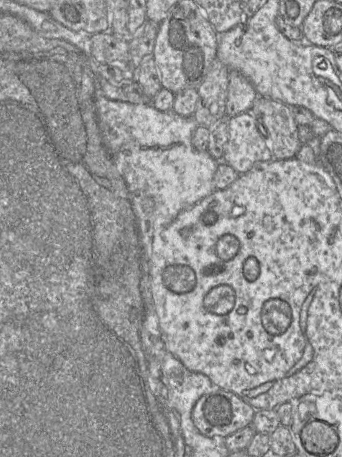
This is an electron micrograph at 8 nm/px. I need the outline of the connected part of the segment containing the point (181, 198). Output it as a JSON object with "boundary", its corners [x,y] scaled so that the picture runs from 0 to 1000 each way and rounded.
{"boundary":[[[272,133],[272,158],[284,164],[278,223],[287,271],[301,315],[374,414],[412,540],[424,549],[424,595],[450,519],[529,462],[629,416],[623,387],[637,352],[605,330],[579,330],[564,322],[561,295],[579,276],[564,252],[535,256],[503,239],[474,245],[444,225],[386,228],[316,217],[292,186],[287,140],[295,138]]]}

